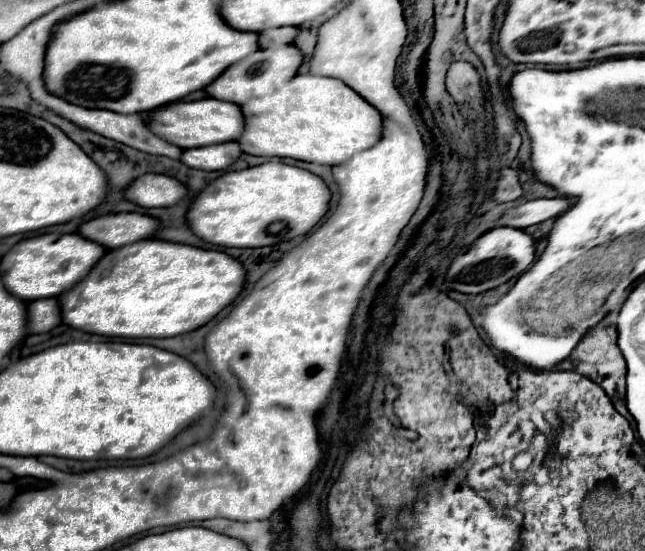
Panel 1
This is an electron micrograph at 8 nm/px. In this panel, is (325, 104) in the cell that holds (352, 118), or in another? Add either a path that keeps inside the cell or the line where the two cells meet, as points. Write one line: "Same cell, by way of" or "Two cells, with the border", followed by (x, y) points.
Same cell, by way of (351, 122), (341, 114)

